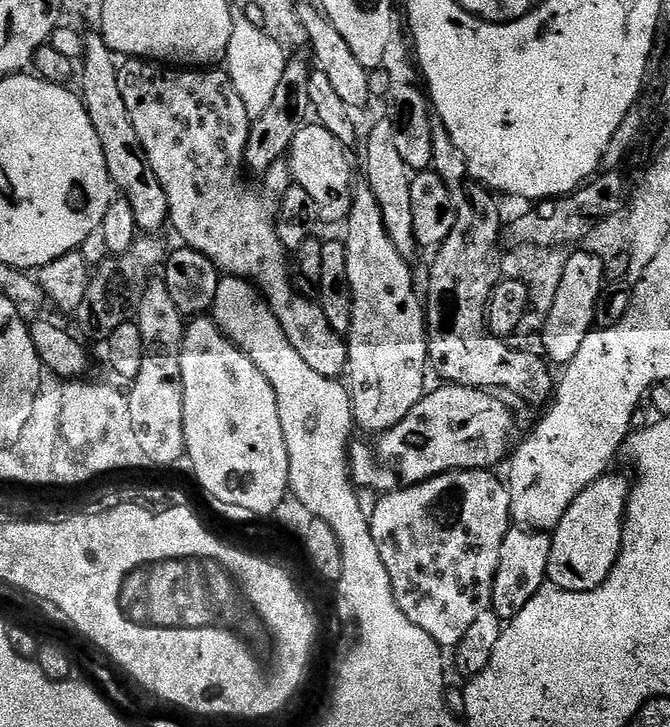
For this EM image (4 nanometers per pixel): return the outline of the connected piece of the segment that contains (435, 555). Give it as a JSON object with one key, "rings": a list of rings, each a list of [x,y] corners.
{"rings":[[[461,468],[455,471],[442,472],[436,476],[429,476],[428,479],[421,480],[418,484],[409,484],[397,488],[394,492],[385,492],[377,499],[380,501],[373,508],[370,508],[370,527],[374,546],[378,546],[378,558],[382,558],[382,566],[386,568],[392,593],[402,610],[402,614],[406,614],[406,618],[410,618],[410,622],[414,622],[414,626],[426,630],[426,634],[430,634],[430,638],[440,646],[456,640],[453,633],[458,632],[456,627],[460,627],[463,619],[468,618],[472,621],[476,617],[478,613],[476,591],[480,588],[480,579],[484,576],[484,567],[487,564],[489,567],[502,539],[502,527],[500,528],[499,522],[496,521],[496,480],[491,476],[492,474],[491,471],[482,468]]]}

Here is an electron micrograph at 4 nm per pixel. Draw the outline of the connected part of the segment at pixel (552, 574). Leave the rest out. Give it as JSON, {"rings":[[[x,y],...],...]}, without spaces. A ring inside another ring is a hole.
{"rings":[[[605,474],[572,499],[551,529],[552,545],[546,548],[546,580],[551,587],[588,592],[601,583],[615,563],[629,491],[622,477]]]}

